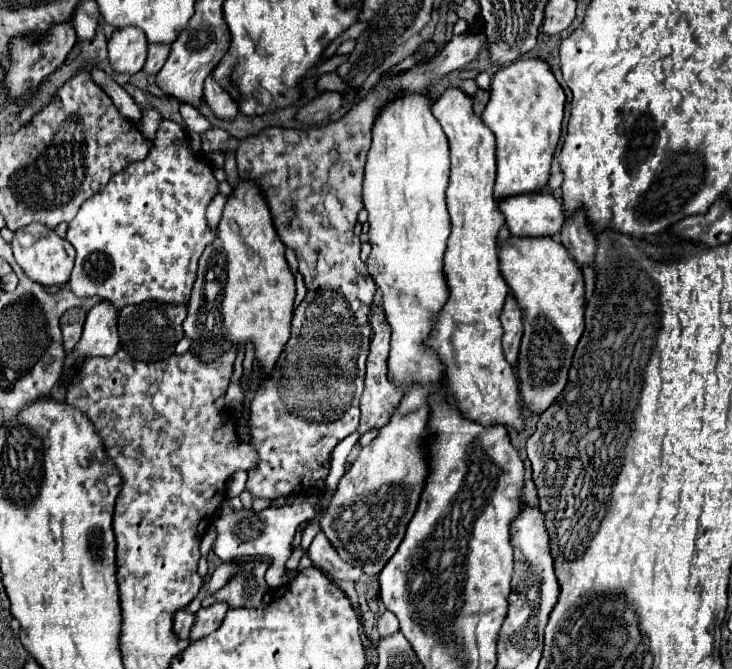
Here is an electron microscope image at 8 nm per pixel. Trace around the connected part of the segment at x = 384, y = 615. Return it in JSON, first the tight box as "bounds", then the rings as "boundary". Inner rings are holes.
{"bounds":[377,611,399,635],"boundary":[[[381,611],[377,617],[377,629],[379,629],[379,635],[391,635],[399,629],[399,621],[389,611]]]}

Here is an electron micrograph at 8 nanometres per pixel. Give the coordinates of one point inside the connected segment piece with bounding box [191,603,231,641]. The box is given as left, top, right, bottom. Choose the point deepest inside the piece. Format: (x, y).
(209, 619)

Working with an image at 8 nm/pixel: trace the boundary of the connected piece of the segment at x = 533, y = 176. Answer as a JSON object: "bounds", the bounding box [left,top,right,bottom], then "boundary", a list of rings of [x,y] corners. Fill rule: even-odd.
{"bounds":[481,59,565,201],"boundary":[[[521,59],[493,75],[489,93],[491,97],[481,119],[495,135],[495,201],[519,193],[541,191],[549,181],[553,151],[561,135],[565,107],[563,87],[543,59]]]}

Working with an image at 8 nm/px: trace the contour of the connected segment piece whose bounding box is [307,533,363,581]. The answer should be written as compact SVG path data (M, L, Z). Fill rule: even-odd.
M317 533L311 547L309 547L309 559L313 561L315 567L319 567L325 575L329 575L331 579L339 579L339 581L357 581L361 577L361 569L353 567L349 563L345 563L335 549L331 547L331 543L327 541L327 537L323 533Z

